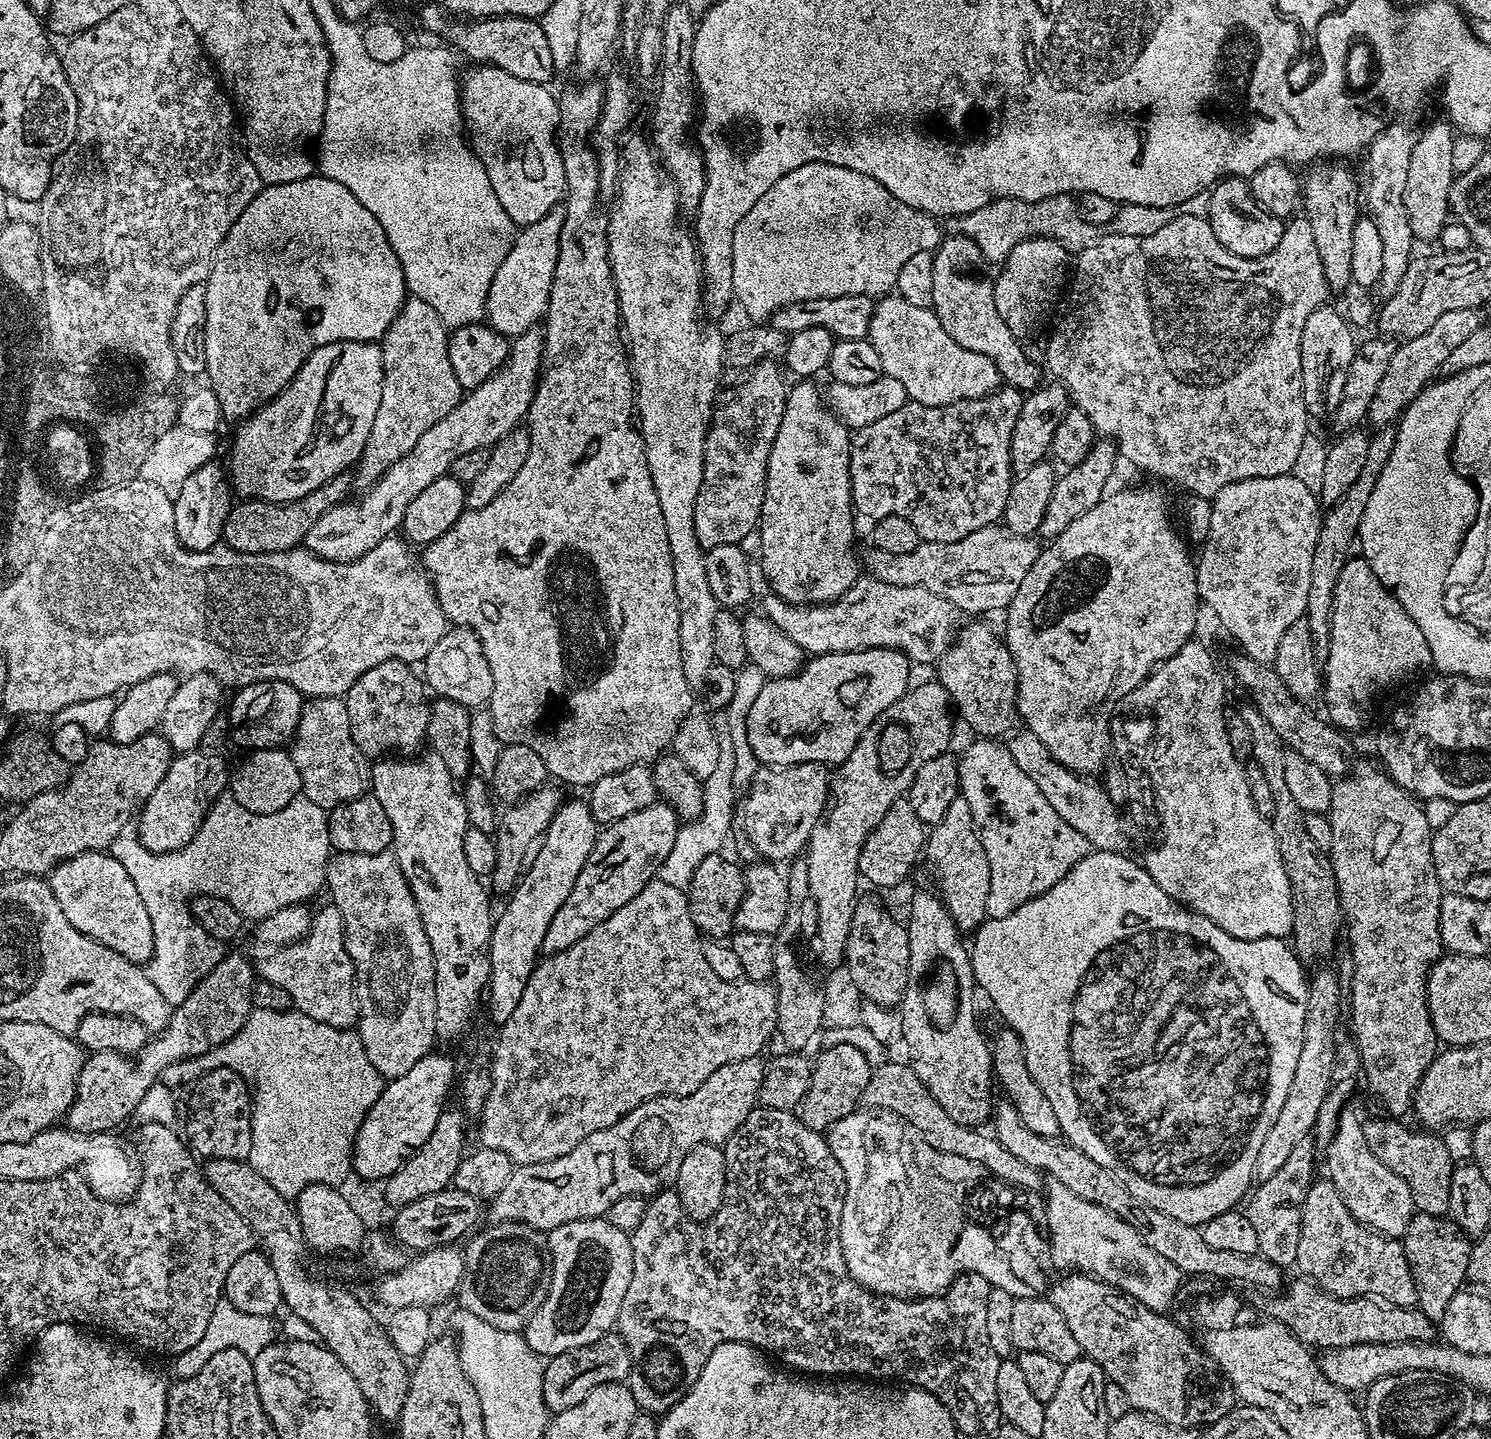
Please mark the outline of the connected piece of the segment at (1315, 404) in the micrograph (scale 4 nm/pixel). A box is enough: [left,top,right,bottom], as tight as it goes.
[1302,306,1358,418]

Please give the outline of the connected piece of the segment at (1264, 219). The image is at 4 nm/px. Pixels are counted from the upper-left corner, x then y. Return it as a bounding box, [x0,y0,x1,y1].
[1207,176,1285,258]

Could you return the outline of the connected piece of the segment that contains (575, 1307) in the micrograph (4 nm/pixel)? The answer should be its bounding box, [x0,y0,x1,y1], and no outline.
[522,1218,632,1358]

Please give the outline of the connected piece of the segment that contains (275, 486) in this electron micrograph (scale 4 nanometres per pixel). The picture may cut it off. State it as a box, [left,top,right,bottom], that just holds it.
[230,340,382,505]

